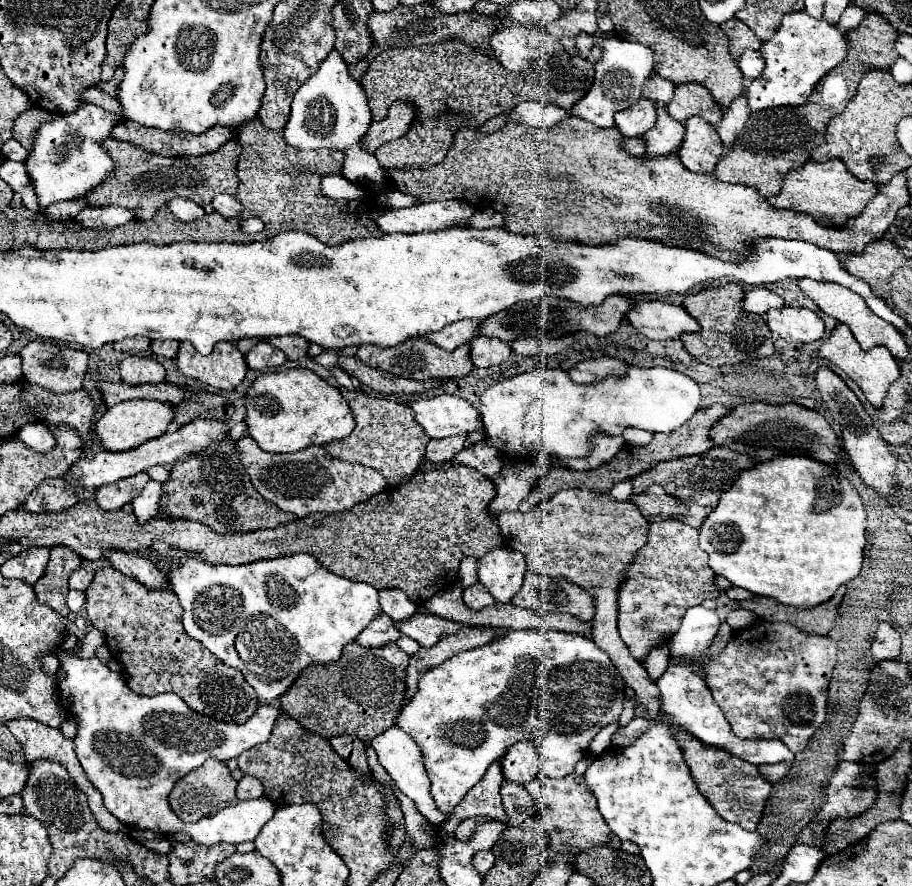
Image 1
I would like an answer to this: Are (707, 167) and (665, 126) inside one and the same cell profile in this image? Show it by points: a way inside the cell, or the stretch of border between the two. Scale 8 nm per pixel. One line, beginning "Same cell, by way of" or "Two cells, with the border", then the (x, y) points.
Two cells, with the border (676, 153), (677, 150), (680, 148), (680, 145), (682, 144), (685, 135), (684, 124)

